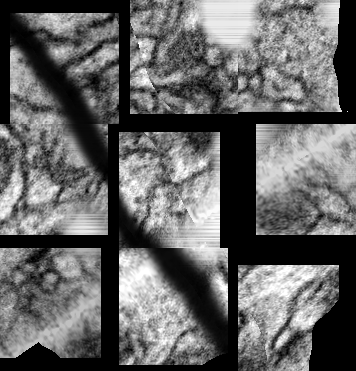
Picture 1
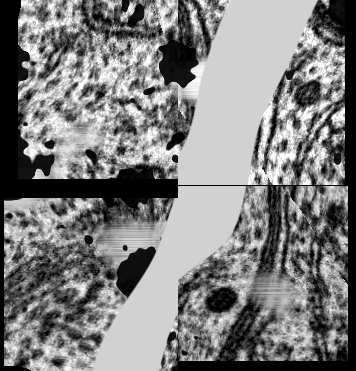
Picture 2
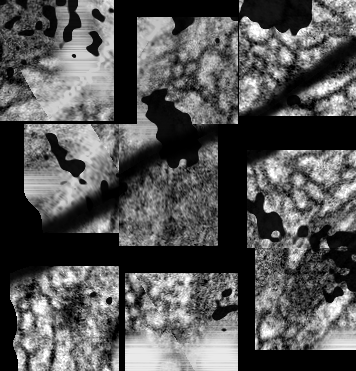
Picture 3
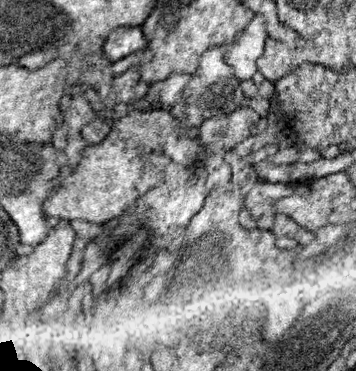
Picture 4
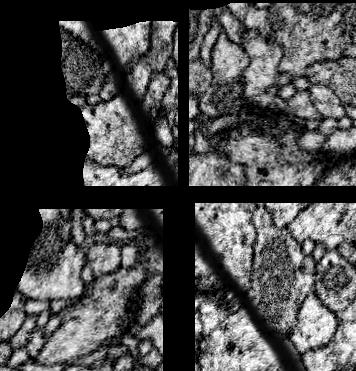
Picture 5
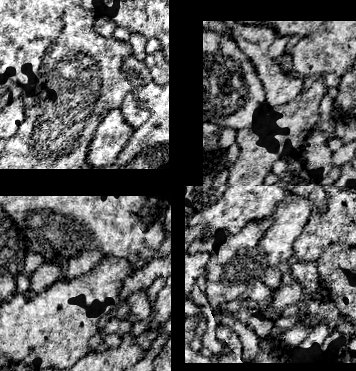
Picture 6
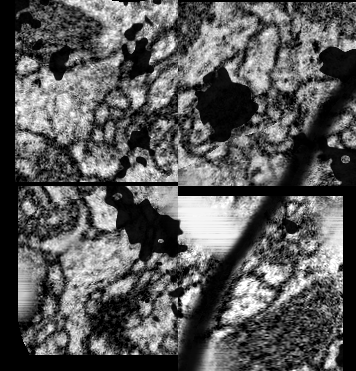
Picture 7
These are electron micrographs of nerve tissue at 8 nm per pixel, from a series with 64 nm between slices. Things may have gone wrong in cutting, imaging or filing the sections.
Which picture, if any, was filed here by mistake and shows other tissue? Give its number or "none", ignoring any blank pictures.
2

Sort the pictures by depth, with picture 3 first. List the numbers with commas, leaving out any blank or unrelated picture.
3, 4, 7, 6, 1, 5

